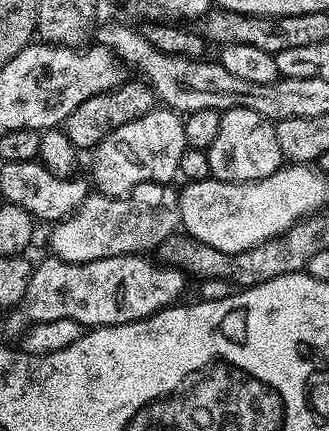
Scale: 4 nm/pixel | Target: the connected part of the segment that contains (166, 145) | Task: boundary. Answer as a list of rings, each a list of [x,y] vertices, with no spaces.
[[[164,106],[154,107],[153,111],[119,126],[107,138],[103,138],[92,149],[92,183],[102,196],[130,195],[141,184],[168,184],[179,176],[179,158],[183,158],[185,142],[185,122],[182,113]]]

